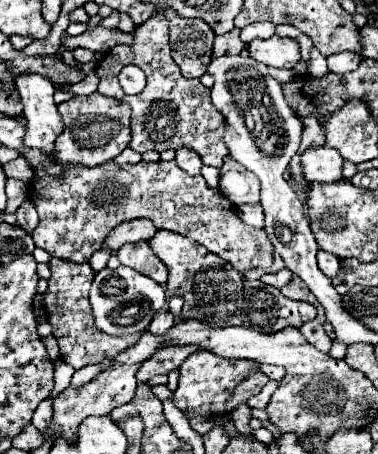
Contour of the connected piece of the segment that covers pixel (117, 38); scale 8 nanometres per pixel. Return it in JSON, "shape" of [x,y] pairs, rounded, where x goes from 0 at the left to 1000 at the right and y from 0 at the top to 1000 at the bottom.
{"shape":[[[249,59],[249,64],[228,64],[217,77],[206,81],[175,81],[164,86],[164,104],[169,108],[201,108],[201,104],[228,104],[238,112],[254,117],[286,117],[296,104],[307,99],[349,99],[354,90],[354,73],[317,73],[312,64],[280,64],[280,59]]]}

